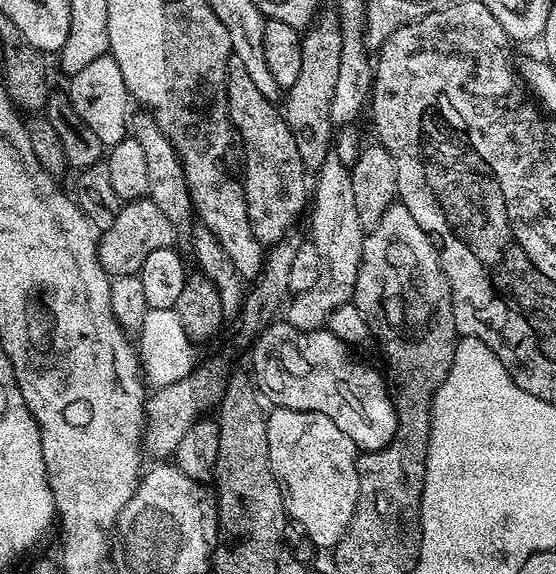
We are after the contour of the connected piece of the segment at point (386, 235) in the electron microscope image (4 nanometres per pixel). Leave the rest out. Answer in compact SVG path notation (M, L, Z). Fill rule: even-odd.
M394 204L389 208L386 216L382 216L378 222L378 228L364 235L354 303L373 327L384 322L384 339L380 346L388 361L386 378L394 391L396 408L396 434L392 442L381 450L361 453L356 459L356 466L364 466L364 470L368 470L368 486L376 486L376 490L380 490L380 510L384 510L384 514L392 514L392 510L400 510L400 514L404 514L404 506L408 506L408 502L420 502L420 493L424 487L424 458L428 454L432 395L452 367L452 354L456 350L458 335L456 325L452 323L452 295L448 288L448 278L440 267L437 247L418 224L418 220L414 220L414 216L410 216L402 204Z

